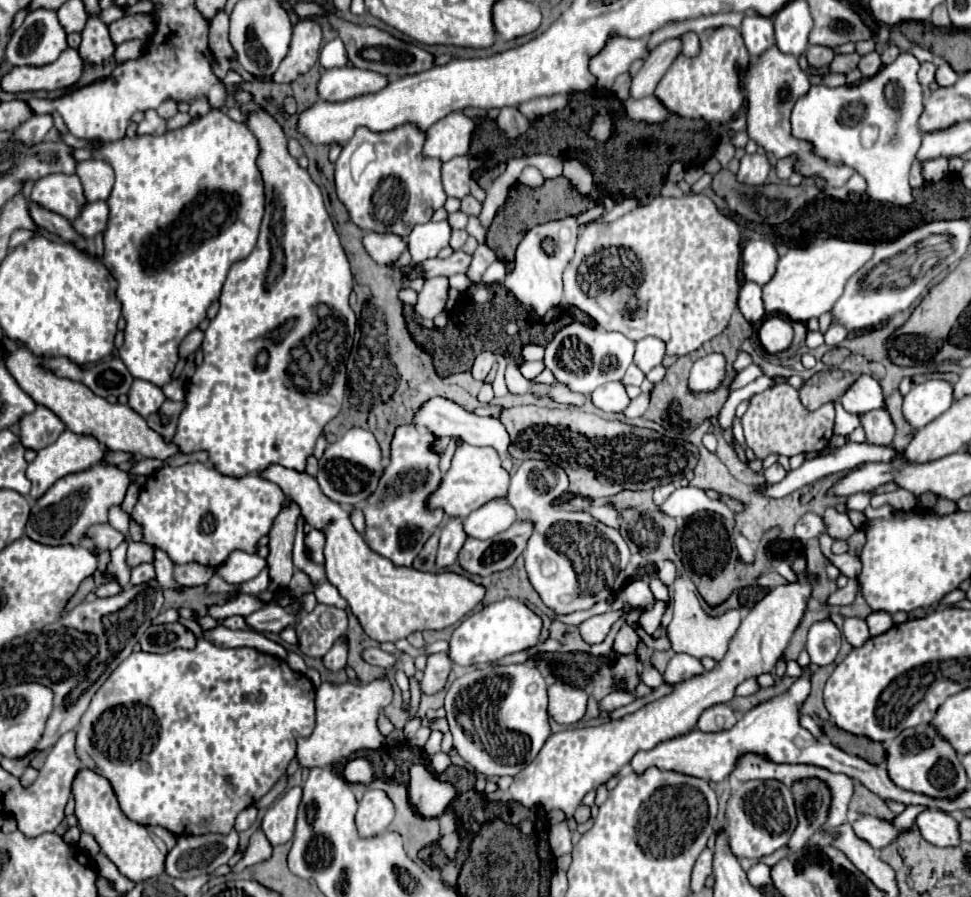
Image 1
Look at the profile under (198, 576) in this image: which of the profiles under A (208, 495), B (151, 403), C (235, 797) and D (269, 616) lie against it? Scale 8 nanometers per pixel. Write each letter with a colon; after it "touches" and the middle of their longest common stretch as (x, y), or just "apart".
A: touches (195, 562)
B: apart
C: apart
D: apart

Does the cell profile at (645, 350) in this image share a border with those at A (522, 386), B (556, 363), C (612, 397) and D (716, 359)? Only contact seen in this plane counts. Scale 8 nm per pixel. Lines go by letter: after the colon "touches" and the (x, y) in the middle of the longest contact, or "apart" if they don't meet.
A: apart
B: touches (633, 352)
C: apart
D: apart

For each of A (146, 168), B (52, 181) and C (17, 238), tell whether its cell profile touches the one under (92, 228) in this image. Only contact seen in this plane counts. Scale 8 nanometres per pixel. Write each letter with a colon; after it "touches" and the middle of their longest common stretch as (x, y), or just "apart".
A: touches (108, 216)
B: touches (80, 213)
C: apart

